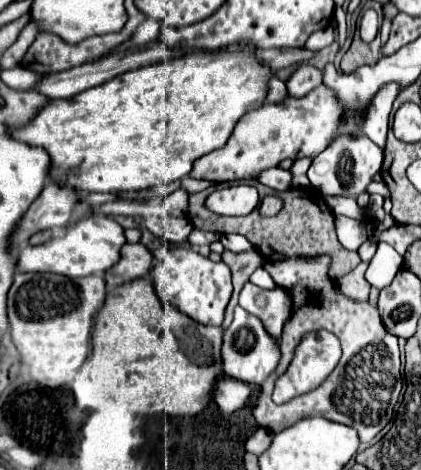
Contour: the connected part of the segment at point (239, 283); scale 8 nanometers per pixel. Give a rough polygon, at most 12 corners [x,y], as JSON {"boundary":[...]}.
{"boundary":[[223,251],[233,273],[233,297],[265,261],[257,251]]}

